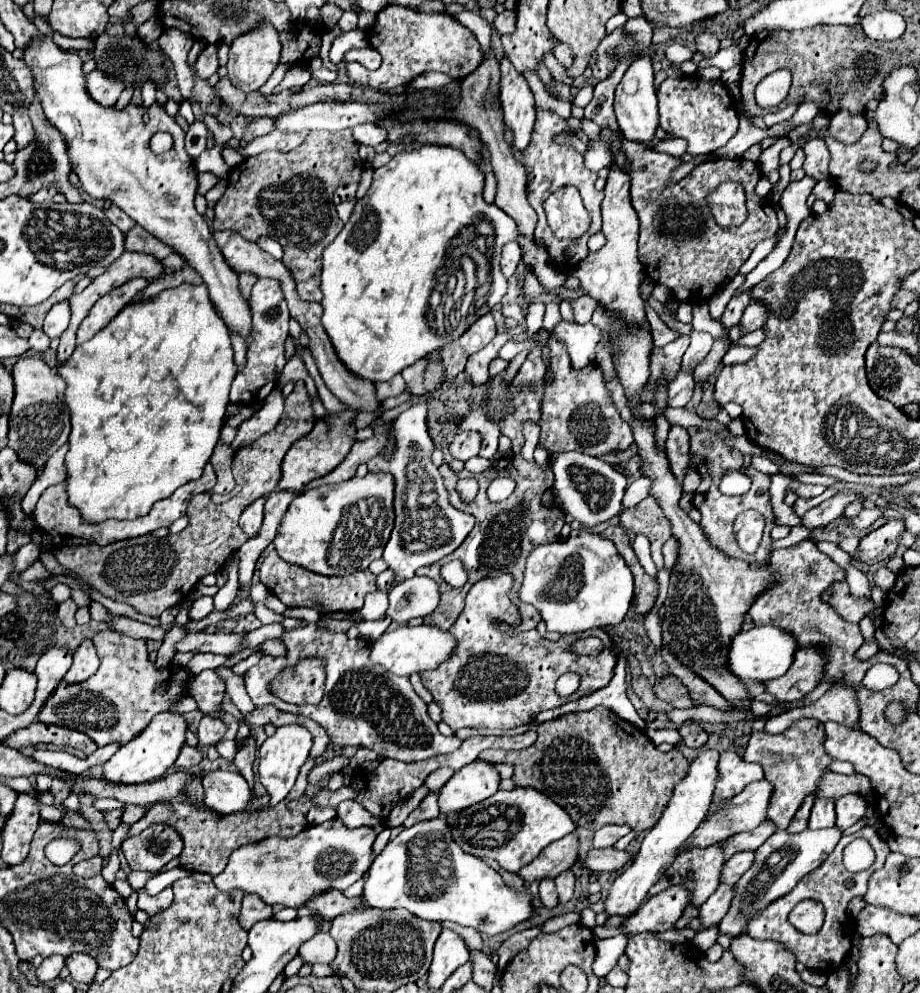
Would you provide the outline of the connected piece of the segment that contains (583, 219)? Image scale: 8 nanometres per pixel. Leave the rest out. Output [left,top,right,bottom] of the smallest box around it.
[544,187,590,241]

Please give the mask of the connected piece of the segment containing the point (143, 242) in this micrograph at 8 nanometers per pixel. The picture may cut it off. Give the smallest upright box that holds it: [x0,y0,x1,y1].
[126,225,170,259]

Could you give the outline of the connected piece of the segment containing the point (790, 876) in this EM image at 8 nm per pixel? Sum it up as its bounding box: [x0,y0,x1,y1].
[718,825,844,937]

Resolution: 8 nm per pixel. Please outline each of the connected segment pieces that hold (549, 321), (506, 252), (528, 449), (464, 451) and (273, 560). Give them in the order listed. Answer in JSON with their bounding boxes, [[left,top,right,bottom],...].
[[542,302,562,332],[500,243,520,279],[521,421,540,462],[450,431,482,461],[260,549,376,613]]

